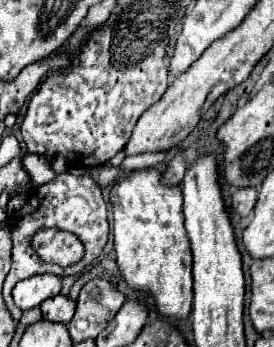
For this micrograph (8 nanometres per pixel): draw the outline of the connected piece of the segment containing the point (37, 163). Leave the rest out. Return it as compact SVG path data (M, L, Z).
M31 155L23 161L23 167L31 173L31 185L33 189L39 189L41 185L45 185L47 181L53 181L57 177L57 173L51 167L51 161L43 155Z

